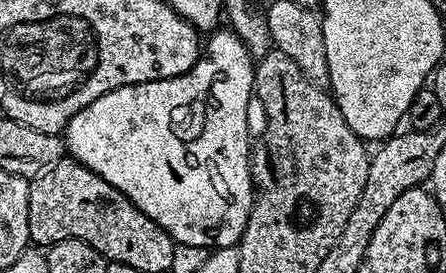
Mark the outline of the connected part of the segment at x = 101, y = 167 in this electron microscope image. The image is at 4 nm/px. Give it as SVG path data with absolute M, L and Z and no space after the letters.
M229 29L215 30L207 39L210 40L207 43L205 40L205 54L199 58L196 65L192 65L192 69L188 69L188 73L171 79L124 85L120 89L112 89L108 93L104 93L104 97L96 97L96 101L92 101L84 109L80 109L80 113L76 113L68 121L64 138L67 152L73 158L88 169L92 169L92 173L104 177L104 181L108 181L108 185L120 189L120 193L127 195L144 214L152 217L152 221L156 221L156 225L164 228L174 238L175 244L200 245L207 249L217 249L219 247L237 247L242 240L244 229L248 225L248 217L252 213L252 205L254 204L254 182L250 176L250 152L252 150L250 99L252 103L256 63L250 54L250 50L240 41L240 37Z

